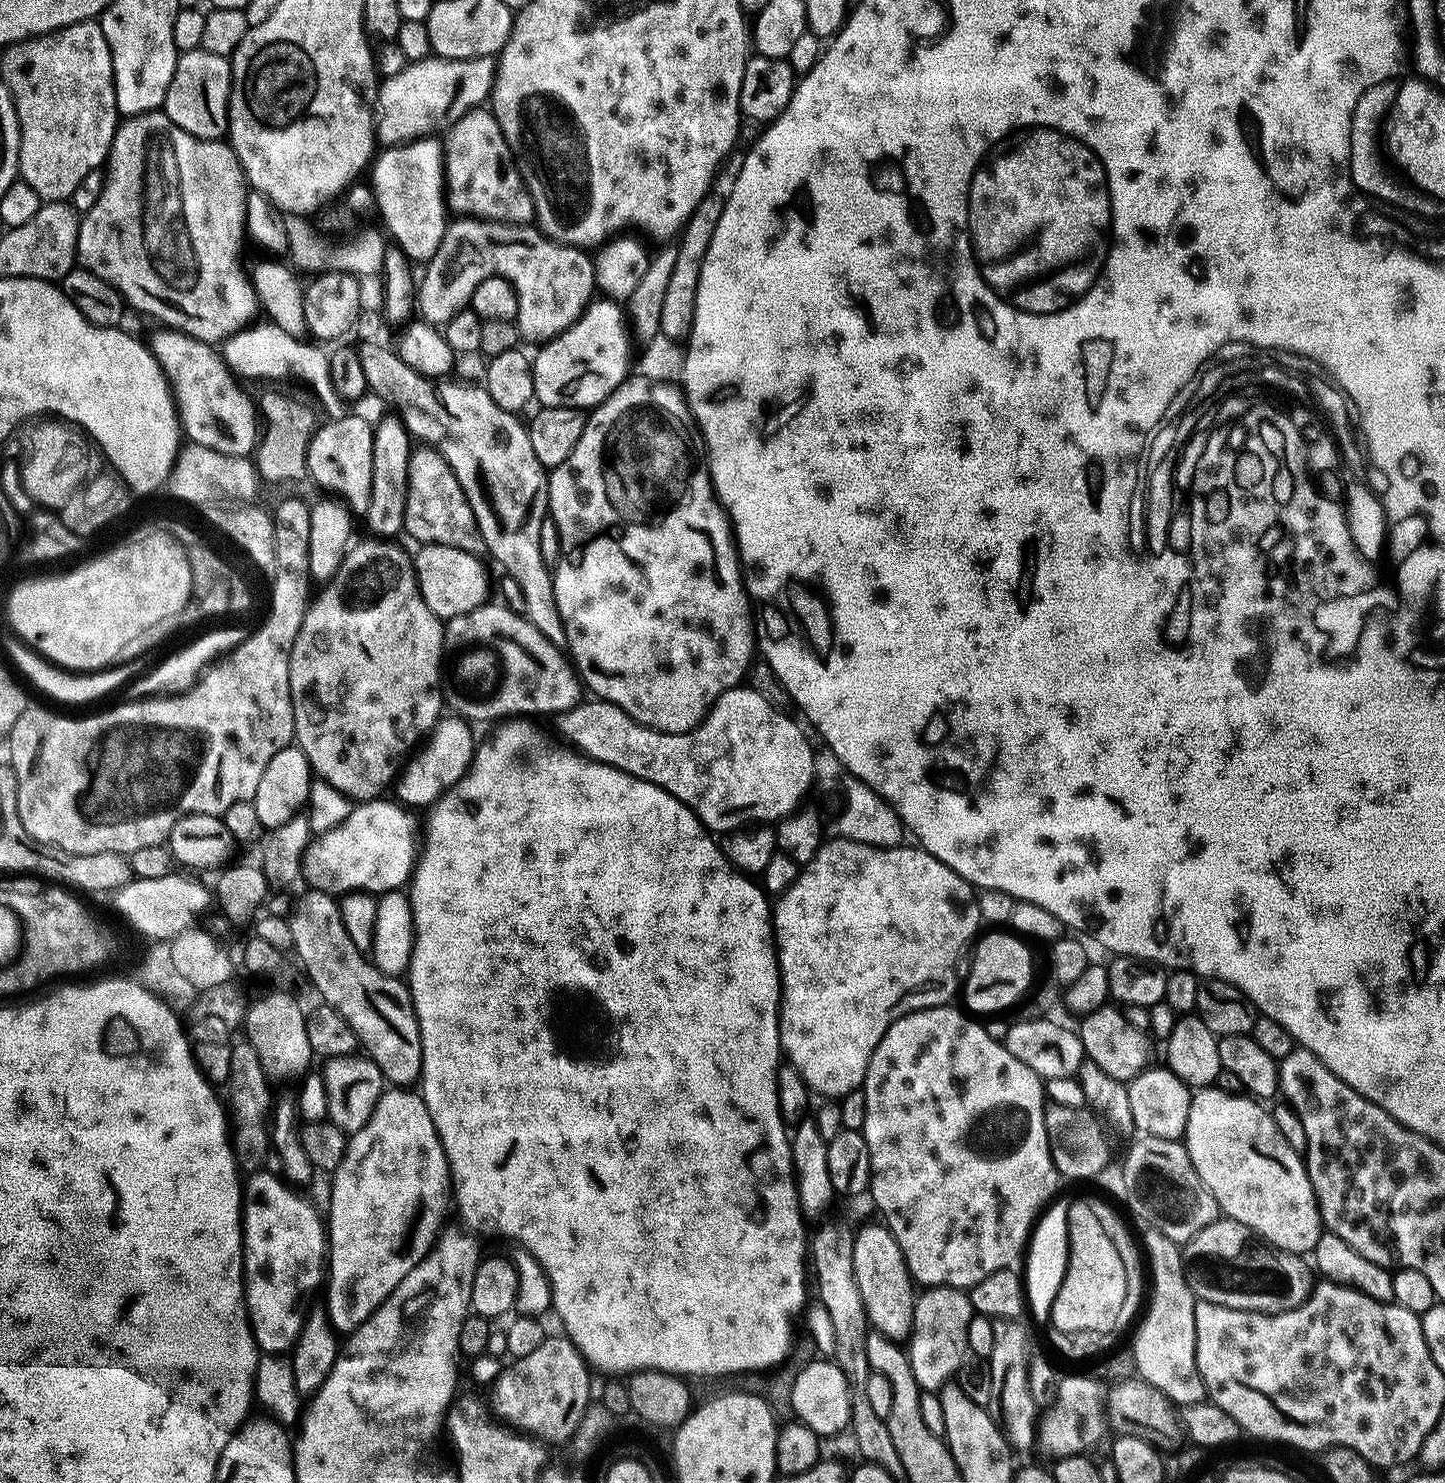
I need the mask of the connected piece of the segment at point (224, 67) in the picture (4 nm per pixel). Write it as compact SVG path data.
M195 48L189 52L181 52L176 57L174 78L170 78L170 86L166 90L162 111L168 115L170 122L182 126L190 135L203 140L218 140L228 130L228 96L232 92L232 66L229 57L210 54L205 48Z

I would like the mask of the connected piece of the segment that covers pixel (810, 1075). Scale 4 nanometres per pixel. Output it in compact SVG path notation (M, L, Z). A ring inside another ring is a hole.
M825 839L821 843L812 860L801 867L795 882L775 897L772 908L772 934L776 942L776 960L780 964L780 1047L787 1063L796 1068L809 1089L815 1095L817 1092L818 1095L824 1096L820 1098L839 1098L857 1091L863 1085L873 1050L878 1046L878 1042L882 1042L886 1030L890 1030L890 1026L899 1016L923 1008L947 1005L951 1001L948 999L955 992L957 995L956 963L960 960L960 951L969 947L970 941L977 935L976 927L981 927L982 924L976 901L977 893L973 885L923 848L875 848L863 844L861 840L835 839Z

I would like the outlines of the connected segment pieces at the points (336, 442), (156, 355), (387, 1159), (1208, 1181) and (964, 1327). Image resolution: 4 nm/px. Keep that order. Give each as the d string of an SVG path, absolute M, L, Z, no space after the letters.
M341 414L335 418L329 419L327 421L329 424L322 423L315 429L312 433L311 440L308 444L308 476L311 479L316 479L318 483L324 488L329 488L329 493L335 494L343 503L347 504L349 509L356 514L367 513L368 507L370 506L370 498L372 497L372 429L373 425L371 423L367 424L360 416L347 416L347 414Z
M167 326L159 329L152 336L150 351L152 357L160 364L172 399L176 404L176 414L180 422L183 435L191 443L210 446L210 450L218 450L222 454L231 456L248 456L257 447L258 408L242 389L239 388L237 377L231 368L224 363L223 355L213 345L204 344L201 340L195 340L193 336L187 336L185 332L178 332L175 328Z
M404 1086L385 1090L366 1124L348 1136L342 1162L331 1173L330 1180L332 1201L328 1204L328 1216L326 1212L326 1311L337 1333L351 1334L378 1310L398 1282L424 1260L445 1223L444 1207L450 1204L448 1159L423 1095Z
M1215 1086L1201 1088L1193 1095L1192 1101L1190 1102L1190 1114L1186 1122L1186 1130L1182 1137L1182 1143L1190 1154L1190 1162L1194 1162L1194 1170L1198 1170L1198 1178L1202 1178L1202 1182L1208 1187L1210 1194L1214 1194L1216 1205L1218 1205L1221 1213L1227 1219L1242 1222L1259 1239L1267 1242L1273 1248L1281 1248L1284 1252L1294 1252L1297 1254L1311 1253L1313 1246L1318 1242L1318 1238L1320 1237L1322 1221L1320 1219L1320 1207L1316 1204L1316 1195L1314 1194L1312 1183L1308 1177L1306 1160L1301 1153L1296 1152L1290 1146L1290 1142L1286 1142L1286 1138L1282 1138L1282 1130L1278 1130L1278 1126L1274 1126L1274 1118L1272 1117L1271 1111L1263 1103L1257 1102L1247 1094L1234 1096Z
M947 1284L928 1286L924 1293L916 1296L916 1305L912 1315L912 1335L906 1344L908 1361L914 1370L914 1378L925 1392L939 1393L945 1383L960 1371L960 1363L966 1359L968 1352L968 1327L974 1315L972 1297L965 1289L952 1288Z

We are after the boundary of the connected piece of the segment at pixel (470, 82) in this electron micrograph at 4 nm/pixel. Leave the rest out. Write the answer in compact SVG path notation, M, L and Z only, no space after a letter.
M479 56L473 60L429 58L408 62L400 73L385 76L379 81L381 84L376 92L376 104L374 100L375 139L379 143L381 140L384 146L399 146L431 137L435 128L443 129L449 122L462 118L469 108L481 107L489 99L495 73L496 63L490 56Z

